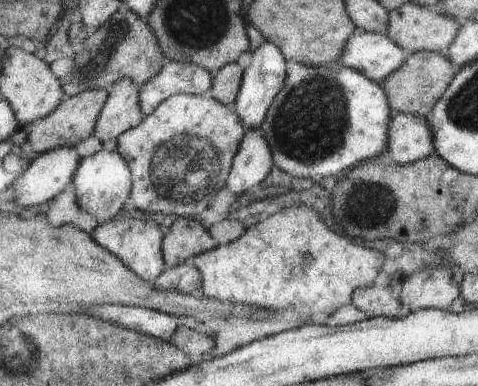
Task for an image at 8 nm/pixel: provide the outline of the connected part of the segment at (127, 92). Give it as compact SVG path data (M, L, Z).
M130 78L121 79L107 88L108 100L98 118L95 132L101 142L118 139L121 134L135 128L135 126L139 126L143 122L145 116L140 107L140 89L141 87Z

